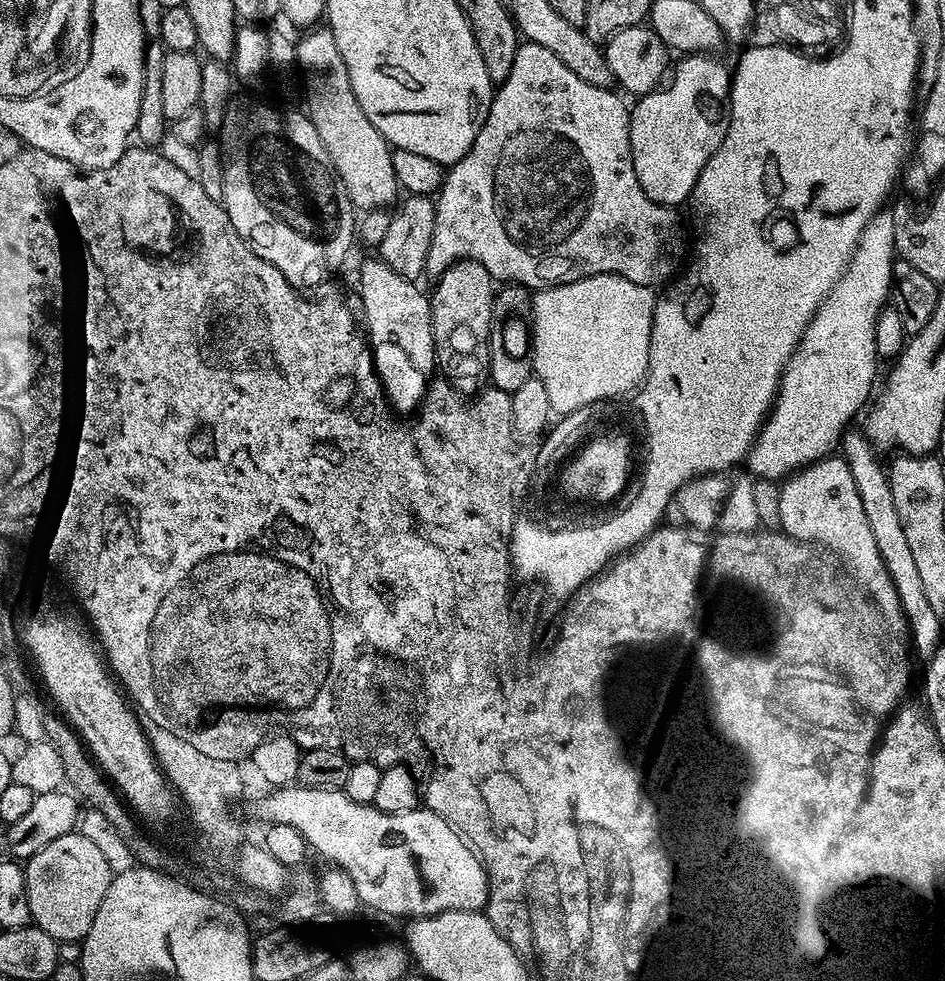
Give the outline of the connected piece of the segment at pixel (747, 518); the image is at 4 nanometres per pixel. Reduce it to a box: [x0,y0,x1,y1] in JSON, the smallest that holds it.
[674,470,761,534]

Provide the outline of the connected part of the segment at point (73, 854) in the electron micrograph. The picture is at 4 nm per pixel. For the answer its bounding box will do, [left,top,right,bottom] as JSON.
[23,830,114,942]

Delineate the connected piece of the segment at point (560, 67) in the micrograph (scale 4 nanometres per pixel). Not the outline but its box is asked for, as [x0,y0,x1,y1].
[425,43,686,290]

